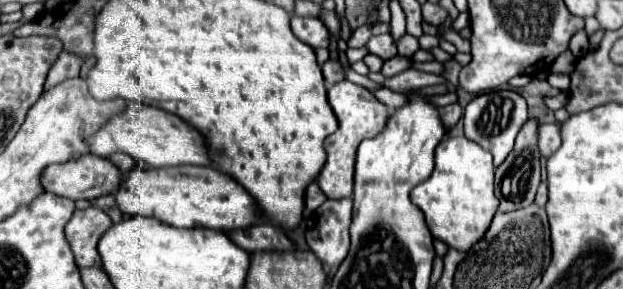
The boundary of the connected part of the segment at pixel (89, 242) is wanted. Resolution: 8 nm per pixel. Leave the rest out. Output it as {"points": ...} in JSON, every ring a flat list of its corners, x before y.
{"points":[[89,207,85,211,75,211,71,221,65,227,65,239,71,245,77,267,97,267,101,269,101,255,97,243,103,233,113,225,111,217,99,207]]}

